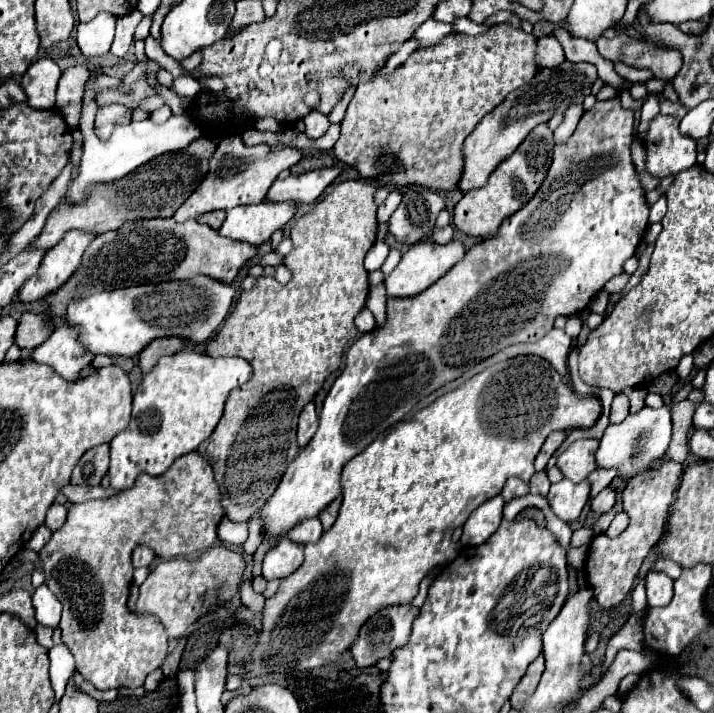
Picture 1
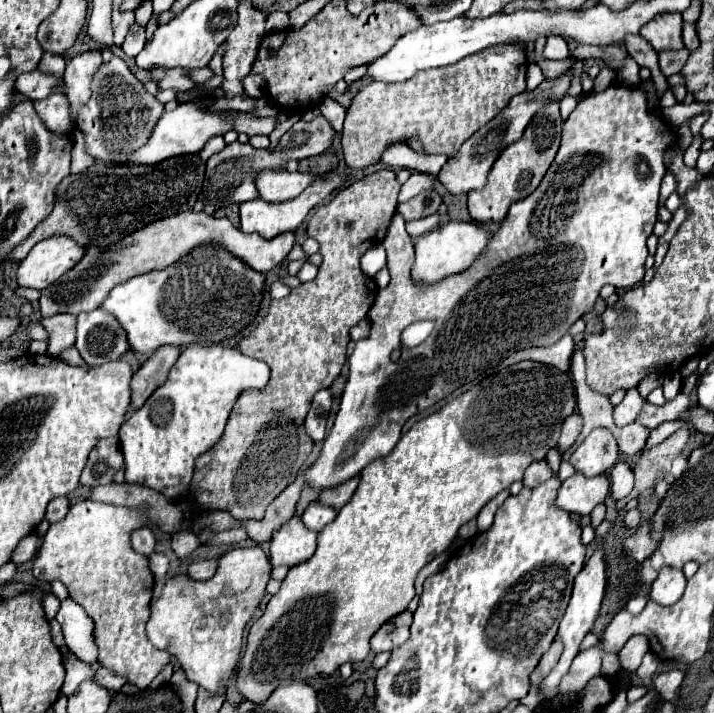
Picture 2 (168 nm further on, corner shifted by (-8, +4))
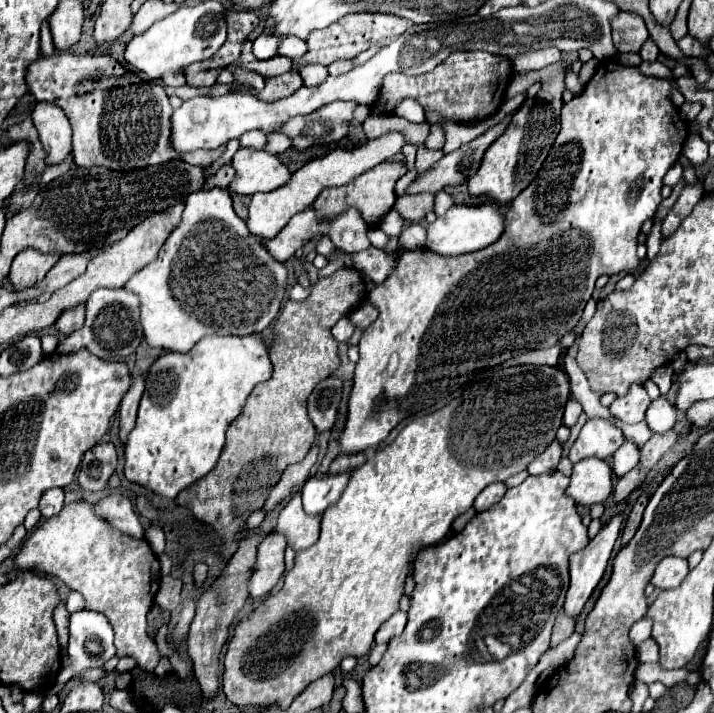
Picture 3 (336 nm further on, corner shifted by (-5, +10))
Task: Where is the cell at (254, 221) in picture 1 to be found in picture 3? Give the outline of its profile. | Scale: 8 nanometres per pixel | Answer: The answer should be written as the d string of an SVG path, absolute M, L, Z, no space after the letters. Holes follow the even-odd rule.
M386 132L374 140L368 140L352 150L348 148L334 148L330 150L324 158L316 158L306 162L302 168L298 168L290 180L280 186L278 190L266 192L266 194L254 194L252 202L250 202L250 216L248 216L248 228L252 234L262 236L262 238L274 238L288 222L294 214L306 210L308 206L312 206L312 202L318 198L318 194L324 188L330 186L342 186L352 182L354 178L358 178L360 174L364 174L366 170L374 168L376 164L392 158L394 154L398 154L404 146L404 134L402 132Z

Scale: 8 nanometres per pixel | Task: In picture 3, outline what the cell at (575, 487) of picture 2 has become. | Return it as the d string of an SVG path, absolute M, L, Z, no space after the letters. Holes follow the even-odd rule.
M584 458L574 464L570 476L568 496L576 500L576 504L592 506L604 502L612 492L612 470L606 460Z

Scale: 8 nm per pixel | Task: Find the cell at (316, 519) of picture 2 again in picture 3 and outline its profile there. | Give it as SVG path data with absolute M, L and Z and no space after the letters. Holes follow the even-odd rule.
M350 472L322 476L322 478L314 478L314 476L308 478L302 488L304 510L312 516L322 514L330 504L334 504L340 498L348 480L350 480Z

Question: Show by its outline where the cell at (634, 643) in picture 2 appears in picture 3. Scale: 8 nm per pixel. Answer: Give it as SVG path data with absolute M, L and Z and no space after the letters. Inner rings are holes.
M652 618L638 620L630 630L630 640L634 642L634 646L640 646L644 640L648 640L650 638L650 630L652 630Z

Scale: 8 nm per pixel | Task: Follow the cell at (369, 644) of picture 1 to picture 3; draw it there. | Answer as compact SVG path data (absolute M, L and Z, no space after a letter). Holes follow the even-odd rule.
M402 610L394 612L394 614L378 628L378 632L376 632L376 644L390 642L390 638L400 636L402 630L404 630L404 626L406 626L406 618L408 618L406 612L402 612Z

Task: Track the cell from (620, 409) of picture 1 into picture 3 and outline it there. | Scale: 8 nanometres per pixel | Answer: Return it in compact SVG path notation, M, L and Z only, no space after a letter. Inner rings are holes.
M632 386L626 396L616 398L610 404L610 414L626 424L636 424L636 422L644 420L648 406L650 406L650 398L648 398L644 386Z

